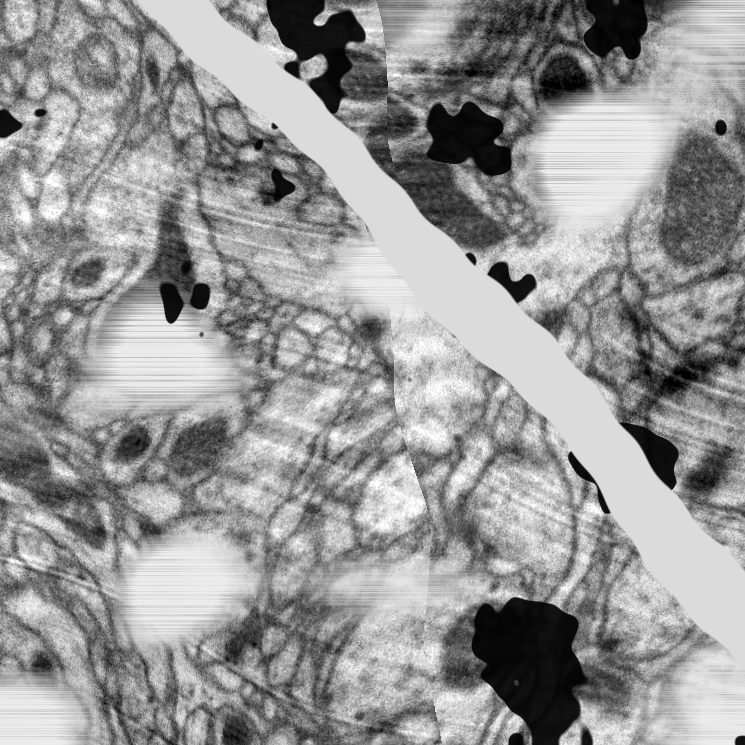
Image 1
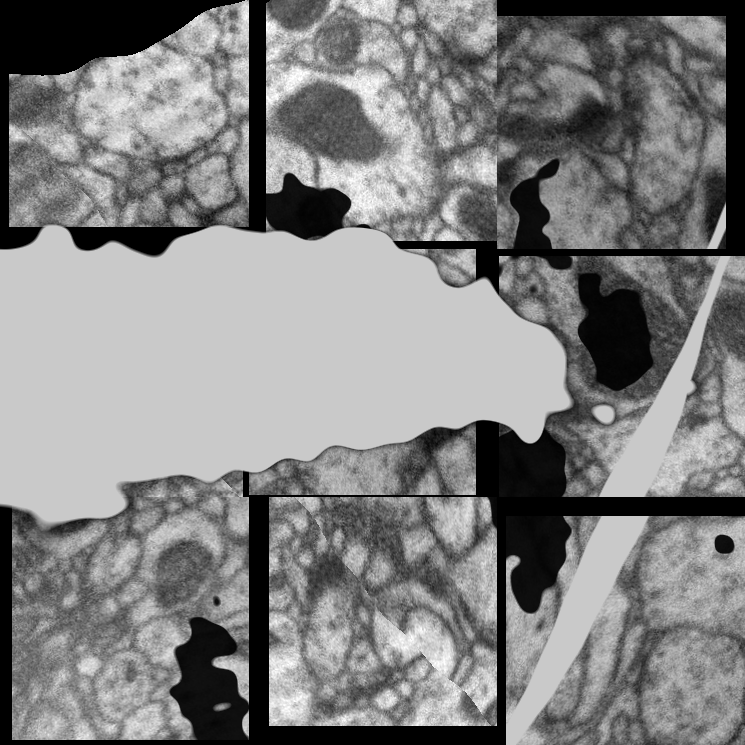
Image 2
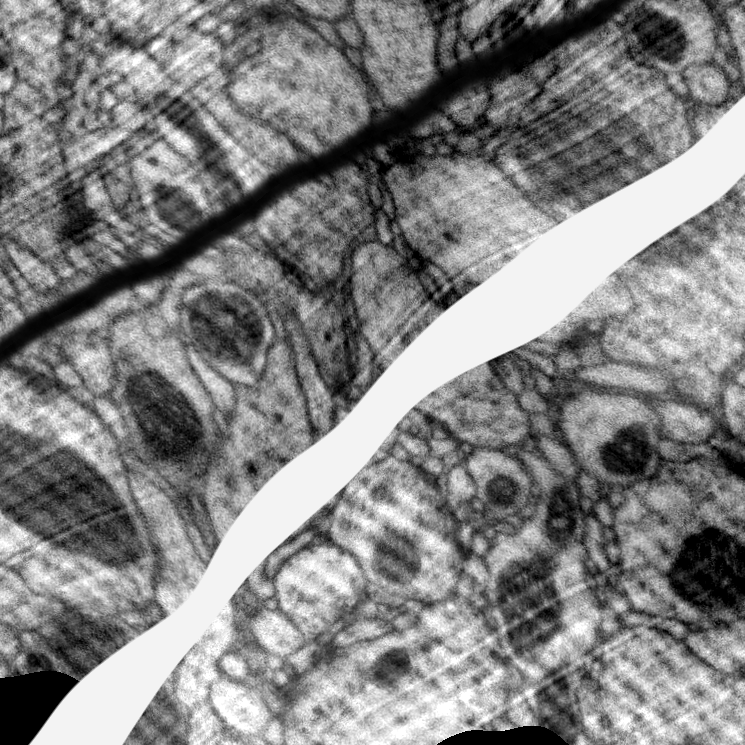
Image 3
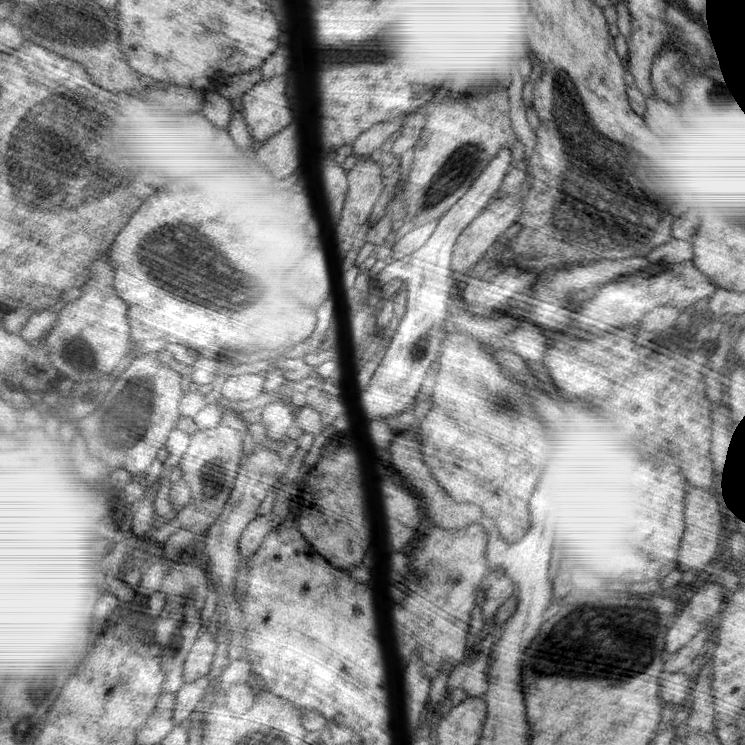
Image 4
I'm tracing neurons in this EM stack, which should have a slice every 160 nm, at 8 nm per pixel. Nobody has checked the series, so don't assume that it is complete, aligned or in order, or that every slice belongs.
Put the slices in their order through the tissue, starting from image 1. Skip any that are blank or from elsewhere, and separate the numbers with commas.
1, 2, 4, 3

